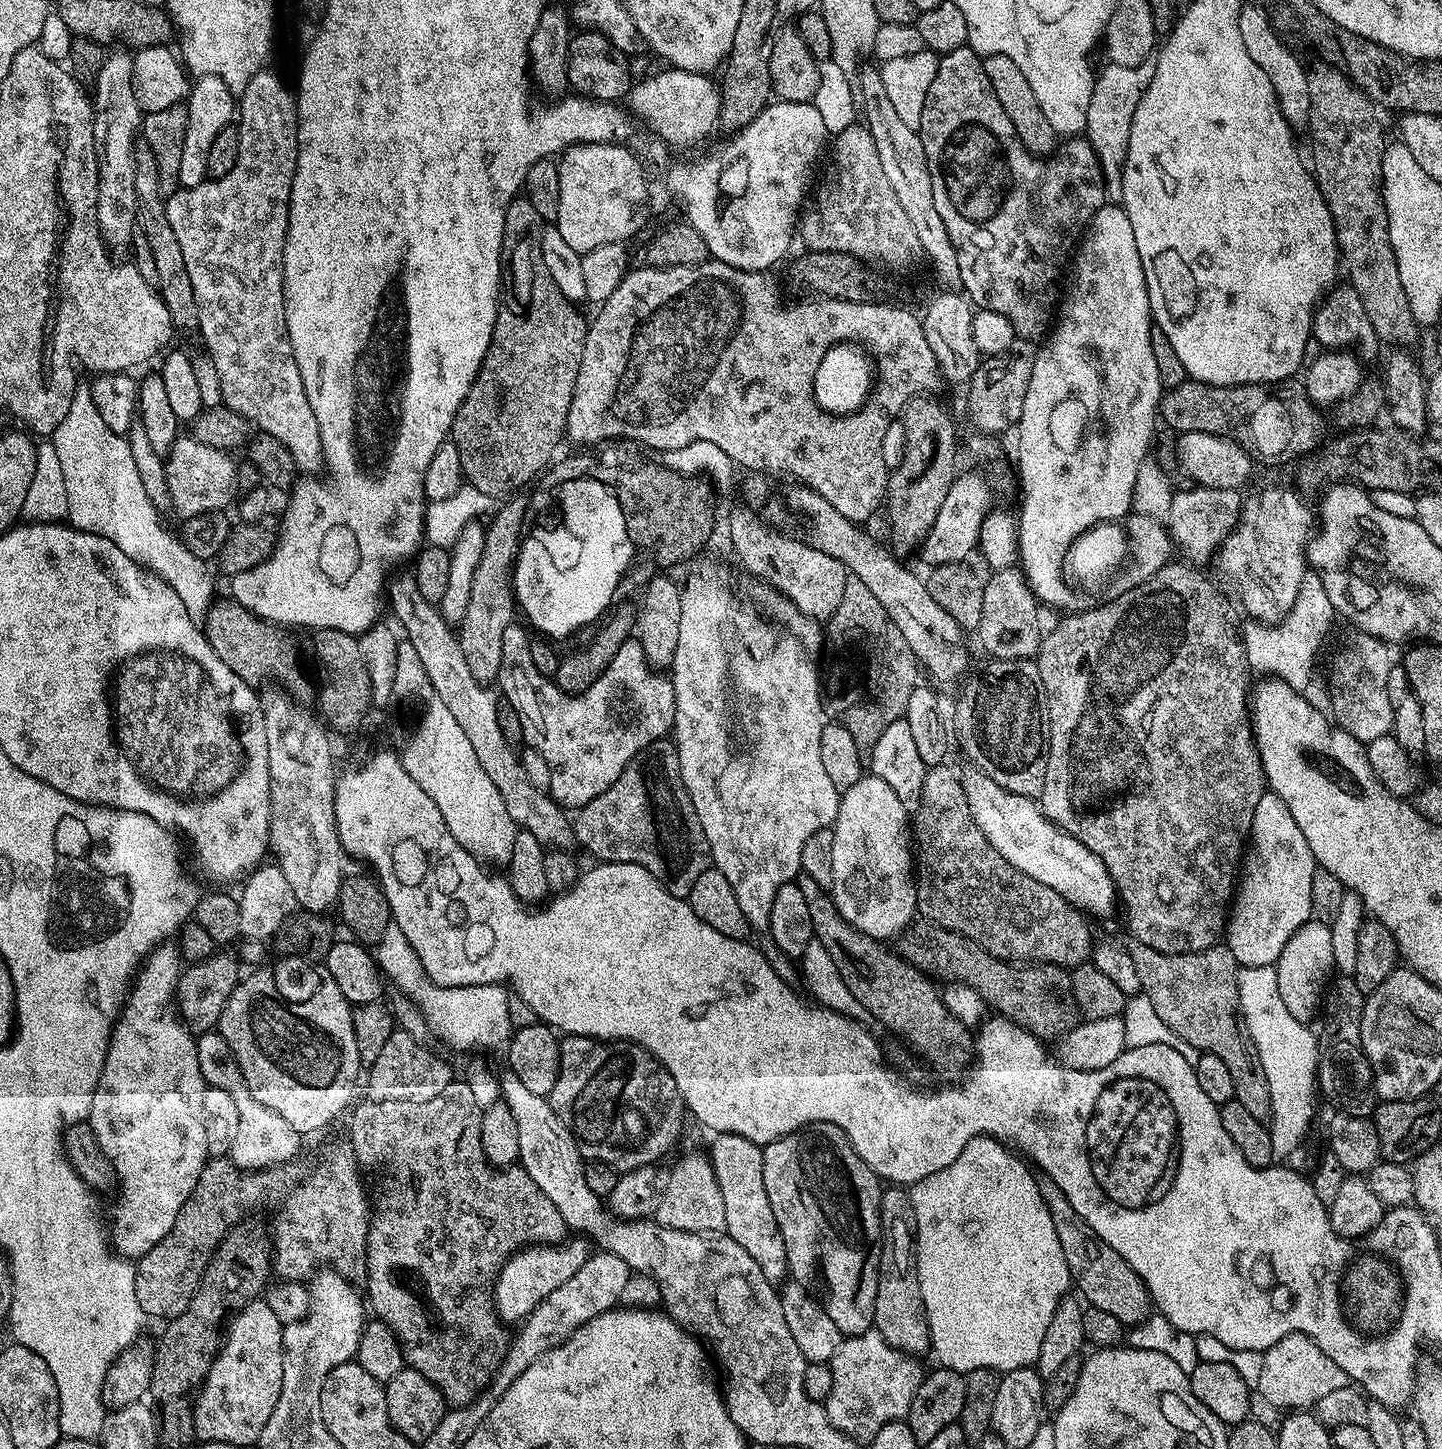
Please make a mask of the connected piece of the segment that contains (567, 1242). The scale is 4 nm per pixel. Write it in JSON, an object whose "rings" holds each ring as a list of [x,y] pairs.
{"rings":[[[584,1238],[572,1239],[565,1239],[559,1244],[534,1244],[530,1248],[522,1248],[500,1267],[492,1298],[496,1305],[496,1315],[505,1325],[512,1326],[512,1323],[515,1325],[523,1321],[551,1292],[558,1290],[562,1282],[574,1278],[574,1274],[582,1270],[590,1255],[589,1241]]]}

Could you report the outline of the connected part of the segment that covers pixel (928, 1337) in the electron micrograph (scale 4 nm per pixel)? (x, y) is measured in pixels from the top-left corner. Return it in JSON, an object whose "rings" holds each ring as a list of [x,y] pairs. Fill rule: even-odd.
{"rings":[[[887,1187],[880,1197],[880,1233],[881,1247],[879,1256],[879,1280],[878,1294],[874,1298],[874,1318],[872,1319],[874,1331],[882,1334],[894,1350],[905,1352],[907,1356],[923,1357],[923,1352],[927,1353],[932,1346],[932,1335],[928,1329],[928,1319],[926,1310],[922,1302],[922,1294],[918,1286],[915,1259],[915,1228],[913,1204],[911,1195],[901,1187]]]}

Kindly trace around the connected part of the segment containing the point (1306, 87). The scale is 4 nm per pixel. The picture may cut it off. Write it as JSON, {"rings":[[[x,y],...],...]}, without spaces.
{"rings":[[[1252,2],[1245,3],[1238,14],[1238,31],[1242,34],[1242,43],[1246,45],[1250,58],[1258,62],[1259,68],[1270,78],[1274,86],[1274,94],[1280,103],[1286,122],[1294,130],[1304,130],[1308,127],[1310,118],[1310,82],[1305,61],[1300,61],[1290,49],[1284,45],[1281,33],[1272,24],[1267,11]]]}

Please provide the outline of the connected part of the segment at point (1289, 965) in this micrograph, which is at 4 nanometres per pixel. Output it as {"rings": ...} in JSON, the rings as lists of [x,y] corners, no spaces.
{"rings":[[[1312,918],[1304,923],[1293,938],[1286,942],[1286,947],[1275,964],[1278,974],[1278,994],[1281,995],[1282,1002],[1285,1003],[1286,1010],[1293,1015],[1294,1020],[1300,1023],[1311,1023],[1312,1019],[1317,1019],[1323,1007],[1324,994],[1329,987],[1331,974],[1335,971],[1335,964],[1332,954],[1332,934],[1330,925],[1322,923],[1320,920]]]}

